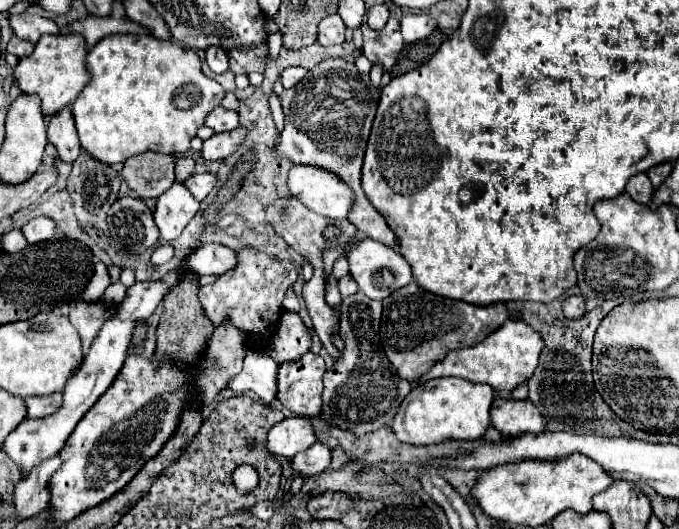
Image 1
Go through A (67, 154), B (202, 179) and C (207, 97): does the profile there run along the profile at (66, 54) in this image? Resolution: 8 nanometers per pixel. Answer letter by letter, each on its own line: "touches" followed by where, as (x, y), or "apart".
A: touches (59, 110)
B: apart
C: touches (87, 82)

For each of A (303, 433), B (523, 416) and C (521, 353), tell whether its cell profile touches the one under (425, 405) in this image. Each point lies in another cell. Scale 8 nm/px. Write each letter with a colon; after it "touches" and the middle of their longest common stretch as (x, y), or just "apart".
A: apart
B: touches (490, 409)
C: touches (463, 378)

